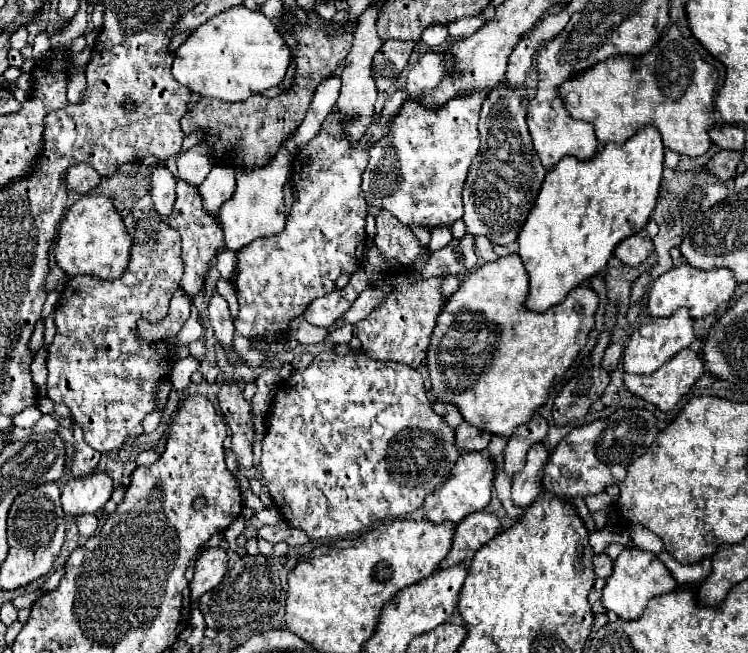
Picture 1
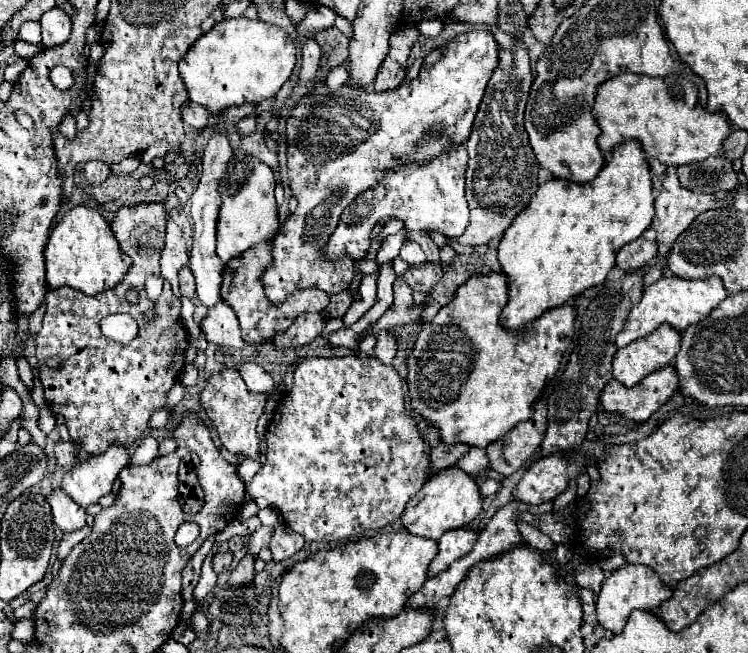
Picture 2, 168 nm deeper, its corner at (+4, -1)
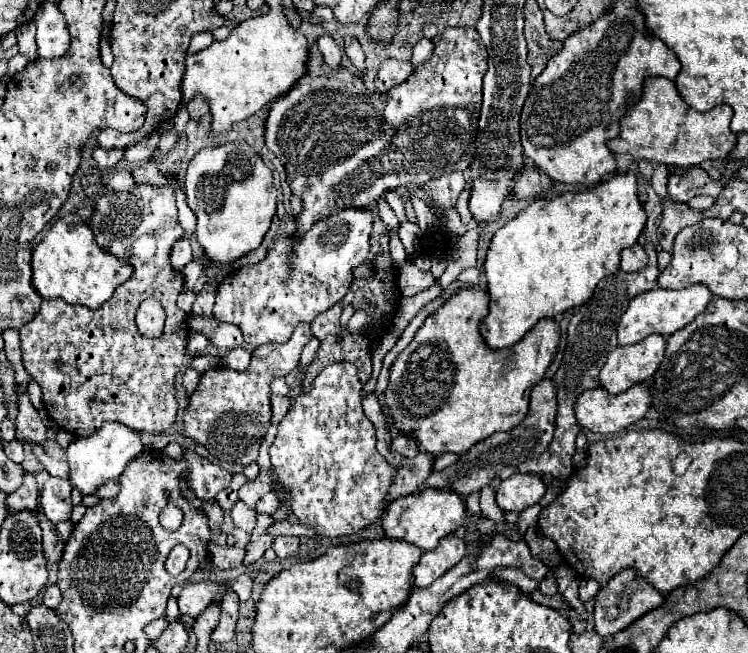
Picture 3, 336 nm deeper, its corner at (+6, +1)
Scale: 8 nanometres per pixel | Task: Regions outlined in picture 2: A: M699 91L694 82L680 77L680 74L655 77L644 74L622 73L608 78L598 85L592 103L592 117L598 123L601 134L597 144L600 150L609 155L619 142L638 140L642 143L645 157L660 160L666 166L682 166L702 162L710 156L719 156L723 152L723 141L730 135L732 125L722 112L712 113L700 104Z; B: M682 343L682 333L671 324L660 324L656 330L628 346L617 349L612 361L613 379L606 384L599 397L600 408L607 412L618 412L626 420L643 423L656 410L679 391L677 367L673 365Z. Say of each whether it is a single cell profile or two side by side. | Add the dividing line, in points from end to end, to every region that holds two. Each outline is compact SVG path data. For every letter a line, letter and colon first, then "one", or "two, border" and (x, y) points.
A: one
B: two, border (671, 364), (667, 363), (658, 367), (633, 385), (625, 386), (617, 379), (613, 379)

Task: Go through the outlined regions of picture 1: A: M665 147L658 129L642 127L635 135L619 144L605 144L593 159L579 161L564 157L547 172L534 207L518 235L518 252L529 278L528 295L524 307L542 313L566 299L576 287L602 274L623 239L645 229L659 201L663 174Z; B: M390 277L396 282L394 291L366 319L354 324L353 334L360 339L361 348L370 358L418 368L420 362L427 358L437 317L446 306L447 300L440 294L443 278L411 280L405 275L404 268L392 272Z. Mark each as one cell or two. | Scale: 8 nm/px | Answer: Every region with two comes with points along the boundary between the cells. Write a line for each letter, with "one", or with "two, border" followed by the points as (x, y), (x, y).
A: one
B: one

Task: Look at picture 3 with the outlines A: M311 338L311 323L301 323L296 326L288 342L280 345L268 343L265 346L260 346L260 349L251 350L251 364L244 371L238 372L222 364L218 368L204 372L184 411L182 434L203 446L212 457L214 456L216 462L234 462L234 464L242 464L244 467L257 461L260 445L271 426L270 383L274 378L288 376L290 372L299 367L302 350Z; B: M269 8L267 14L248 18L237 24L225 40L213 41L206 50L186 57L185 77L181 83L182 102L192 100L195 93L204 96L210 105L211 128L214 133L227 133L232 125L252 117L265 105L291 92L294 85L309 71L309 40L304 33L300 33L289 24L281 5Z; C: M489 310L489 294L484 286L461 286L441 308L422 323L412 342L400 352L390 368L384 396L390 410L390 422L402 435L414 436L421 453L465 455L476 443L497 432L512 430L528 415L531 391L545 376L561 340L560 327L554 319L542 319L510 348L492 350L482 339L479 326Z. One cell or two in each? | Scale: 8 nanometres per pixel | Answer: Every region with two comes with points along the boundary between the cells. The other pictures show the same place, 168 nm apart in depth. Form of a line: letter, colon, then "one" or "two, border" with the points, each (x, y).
A: one
B: one
C: one

